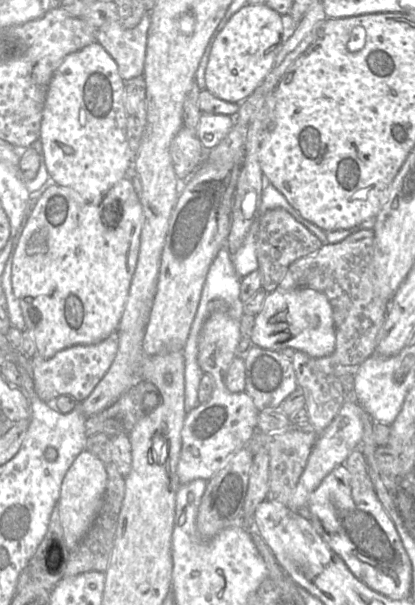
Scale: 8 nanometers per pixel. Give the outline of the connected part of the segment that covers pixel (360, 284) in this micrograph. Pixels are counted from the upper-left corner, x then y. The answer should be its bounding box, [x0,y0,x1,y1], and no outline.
[278,229,389,375]

